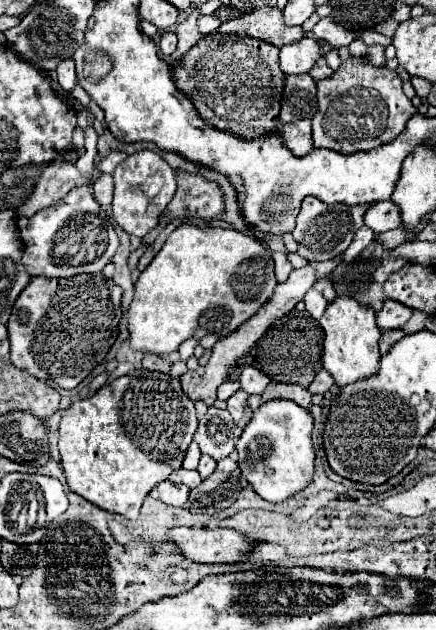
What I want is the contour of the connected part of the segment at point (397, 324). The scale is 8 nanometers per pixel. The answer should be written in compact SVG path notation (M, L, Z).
M385 300L383 308L377 312L377 326L381 330L393 330L393 328L401 328L409 318L411 318L413 310L407 308L405 304L393 302L393 300Z

